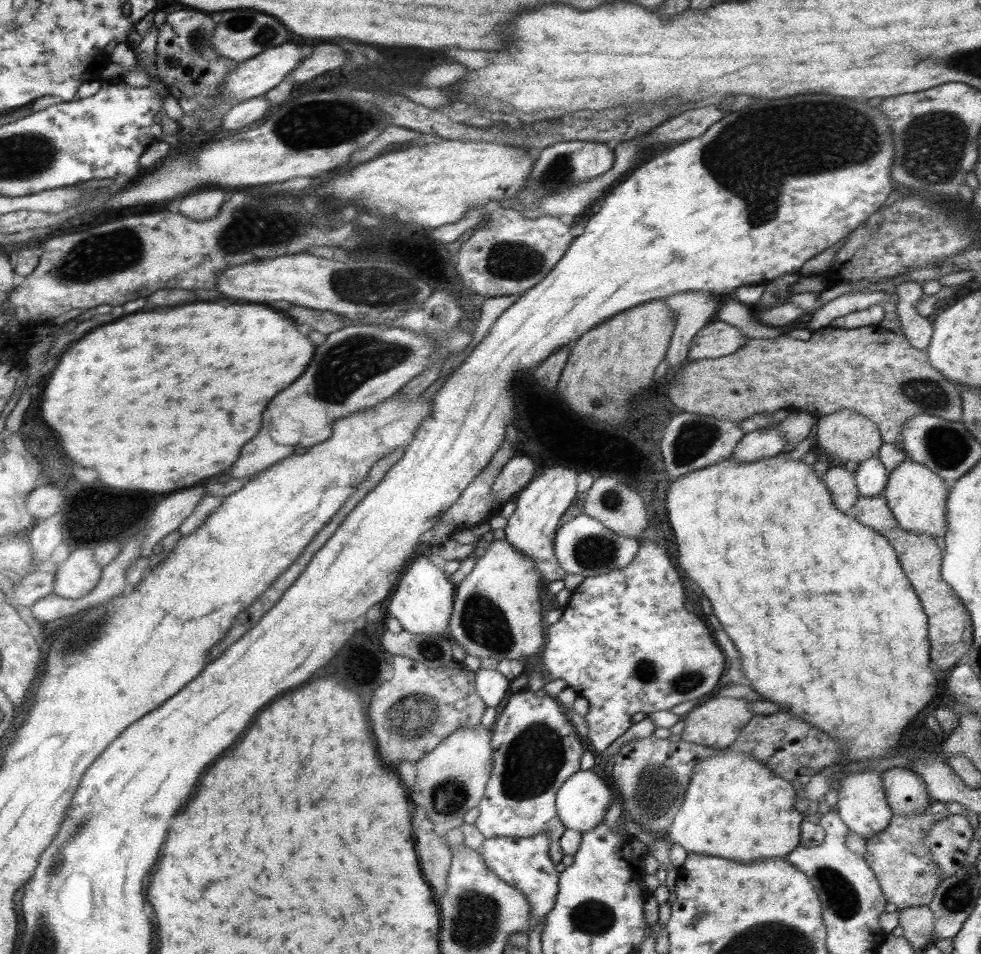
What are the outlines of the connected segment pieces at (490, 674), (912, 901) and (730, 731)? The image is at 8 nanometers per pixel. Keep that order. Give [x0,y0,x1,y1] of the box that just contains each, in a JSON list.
[[475,668,511,708],[863,808,940,910],[680,695,755,747]]

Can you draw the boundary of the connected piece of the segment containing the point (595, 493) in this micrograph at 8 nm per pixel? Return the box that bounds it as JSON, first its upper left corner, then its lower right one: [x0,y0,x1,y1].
[581,478,649,538]

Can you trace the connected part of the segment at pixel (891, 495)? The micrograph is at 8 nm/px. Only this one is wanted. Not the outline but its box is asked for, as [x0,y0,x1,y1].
[882,457,949,537]

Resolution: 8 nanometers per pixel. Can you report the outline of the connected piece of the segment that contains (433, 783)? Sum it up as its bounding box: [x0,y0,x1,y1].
[410,725,493,823]

